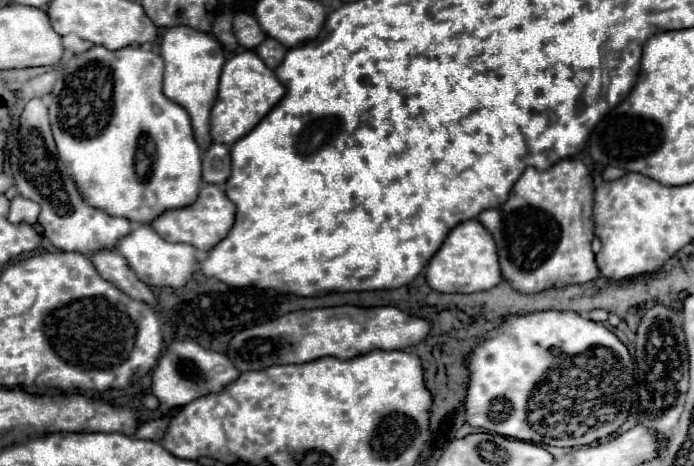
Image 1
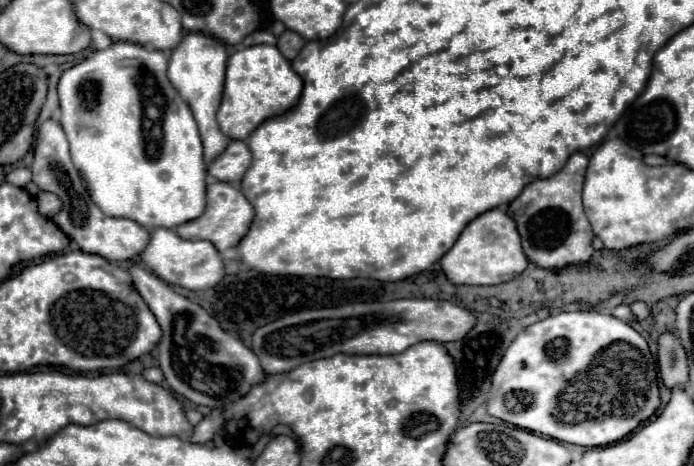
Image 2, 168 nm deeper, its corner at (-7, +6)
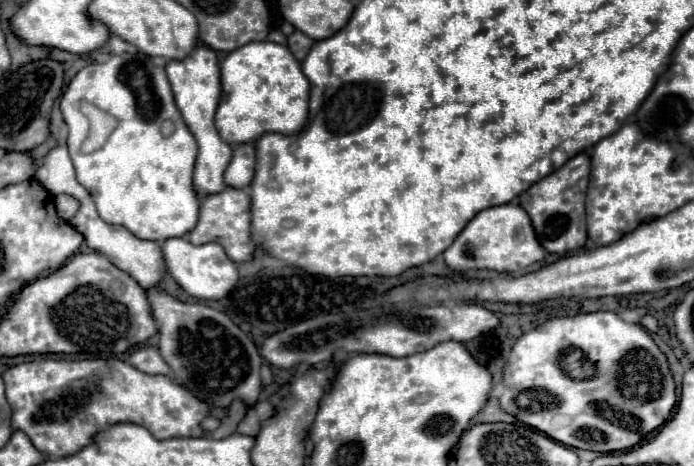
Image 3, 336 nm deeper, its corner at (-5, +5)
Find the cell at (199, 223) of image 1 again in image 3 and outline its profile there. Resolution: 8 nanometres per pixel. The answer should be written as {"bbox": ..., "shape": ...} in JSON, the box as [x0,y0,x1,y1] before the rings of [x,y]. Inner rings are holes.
{"bbox":[188,187,256,263],"shape":[[[226,187],[222,193],[206,195],[200,203],[198,225],[188,233],[188,241],[194,245],[204,245],[210,241],[222,243],[222,247],[226,247],[226,255],[230,255],[230,259],[236,263],[250,261],[256,251],[256,245],[250,237],[250,195],[244,189],[234,187]]]}

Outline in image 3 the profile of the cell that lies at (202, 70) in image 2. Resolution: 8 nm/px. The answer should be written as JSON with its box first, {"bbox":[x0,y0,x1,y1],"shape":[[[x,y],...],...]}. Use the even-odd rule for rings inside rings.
{"bbox":[166,47,232,195],"shape":[[[196,47],[186,59],[182,61],[168,61],[166,63],[168,81],[174,91],[176,107],[182,113],[184,123],[188,125],[190,133],[196,137],[198,143],[198,157],[196,157],[196,169],[194,169],[194,191],[202,195],[222,193],[226,189],[224,183],[224,171],[232,159],[232,147],[220,139],[214,115],[220,101],[220,65],[216,59],[216,53],[210,47]]]}

